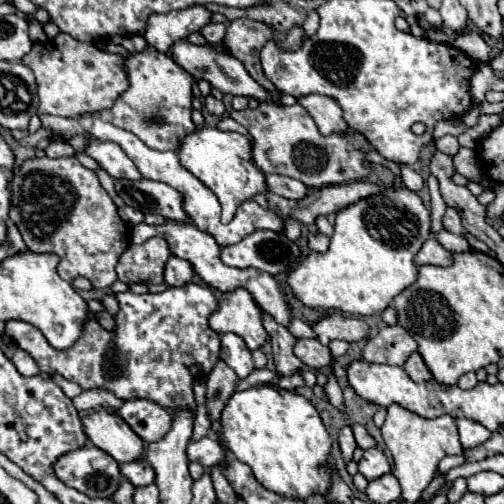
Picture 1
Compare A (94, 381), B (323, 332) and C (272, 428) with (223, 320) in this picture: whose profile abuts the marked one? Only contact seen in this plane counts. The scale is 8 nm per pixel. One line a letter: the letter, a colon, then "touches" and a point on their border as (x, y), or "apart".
A: touches (209, 316)
B: apart
C: apart

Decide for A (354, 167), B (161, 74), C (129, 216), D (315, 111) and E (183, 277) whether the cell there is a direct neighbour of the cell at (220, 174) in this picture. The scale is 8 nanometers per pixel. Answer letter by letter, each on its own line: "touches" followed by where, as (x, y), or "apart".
A: touches (252, 157)
B: touches (183, 137)
C: apart
D: apart
E: apart

